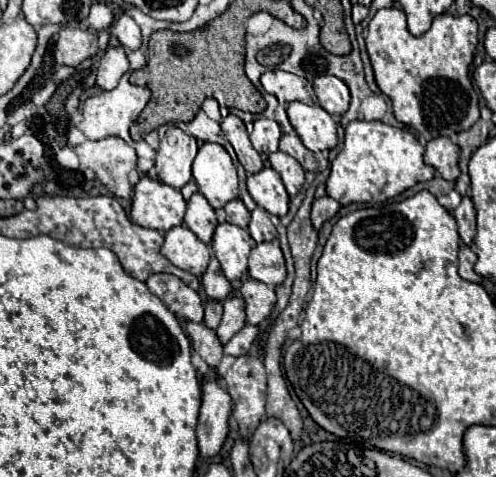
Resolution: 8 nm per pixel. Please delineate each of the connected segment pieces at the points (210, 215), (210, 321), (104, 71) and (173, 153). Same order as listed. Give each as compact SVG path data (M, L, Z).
M193 193L191 199L187 201L187 213L185 213L185 225L205 243L211 243L213 231L217 227L215 211L207 203L207 199L201 193Z
M207 301L205 305L205 317L203 317L203 325L209 329L217 329L221 323L221 313L223 313L223 305L221 303L213 303Z
M107 47L99 61L97 85L103 91L111 91L113 87L117 87L121 75L127 71L129 71L129 59L125 55L125 49L123 47Z
M169 127L157 149L157 175L163 183L181 189L191 179L191 163L197 155L197 141L181 131Z

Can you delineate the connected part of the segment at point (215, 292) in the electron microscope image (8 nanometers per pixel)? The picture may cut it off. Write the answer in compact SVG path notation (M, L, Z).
M211 257L211 263L207 267L207 271L203 273L203 279L201 279L201 285L205 289L205 295L213 301L223 301L229 291L231 291L231 283L225 279L219 263L215 257Z

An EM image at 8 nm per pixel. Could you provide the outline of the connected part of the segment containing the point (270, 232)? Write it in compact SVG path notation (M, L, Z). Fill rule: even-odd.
M257 207L253 213L251 213L251 221L249 221L249 233L257 244L261 241L273 241L277 239L276 226L271 221L271 215Z

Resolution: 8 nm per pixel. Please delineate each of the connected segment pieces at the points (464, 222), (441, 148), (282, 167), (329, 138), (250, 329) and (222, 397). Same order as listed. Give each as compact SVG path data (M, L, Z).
M463 197L461 205L455 209L453 217L457 219L457 225L459 225L461 243L471 247L473 245L473 237L475 237L475 207L473 207L473 201Z
M437 137L431 139L425 147L425 163L437 169L443 179L455 181L459 177L459 145L451 137Z
M281 151L271 153L269 161L271 161L271 167L281 175L283 185L285 185L289 197L295 197L301 191L303 183L305 183L303 167L297 163L297 159L293 159L291 155L281 153Z
M303 79L303 83L305 83L305 89L311 97L311 103L293 101L287 107L289 121L307 149L311 149L311 151L325 151L327 149L329 151L337 145L337 125L331 119L331 115L323 107L319 107L312 88L313 81L308 82Z
M245 325L237 335L233 335L233 339L225 345L225 353L233 355L233 357L241 357L251 349L251 343L255 341L259 333L257 325Z
M219 379L203 383L203 401L197 423L199 457L209 459L221 451L221 445L229 433L229 413L231 413L229 393L219 385Z

